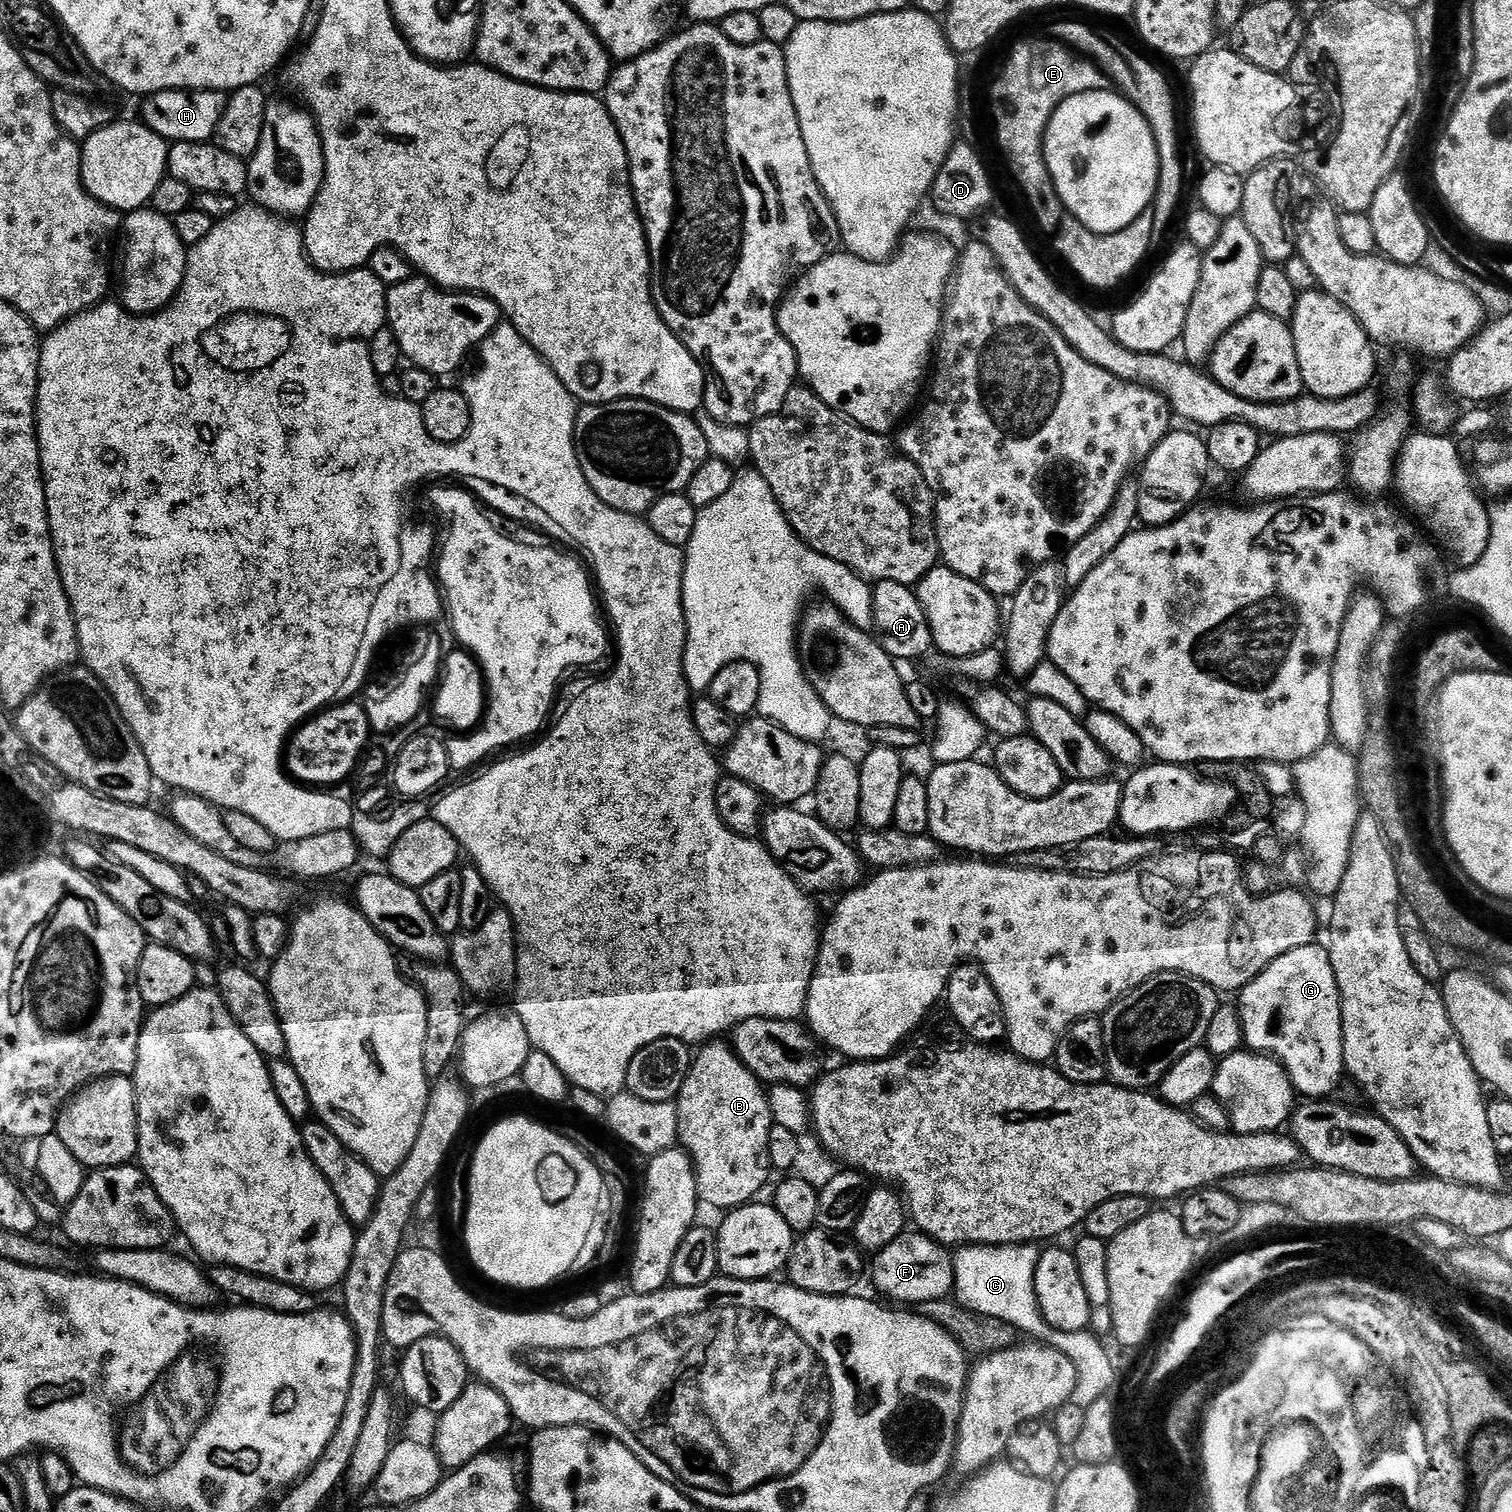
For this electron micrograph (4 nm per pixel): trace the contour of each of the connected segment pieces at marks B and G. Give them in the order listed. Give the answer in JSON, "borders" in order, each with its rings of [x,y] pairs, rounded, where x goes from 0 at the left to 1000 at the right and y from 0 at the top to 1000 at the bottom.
{"borders":[[[[479,689],[466,690],[460,696],[454,716],[446,729],[448,737],[448,757],[457,765],[462,793],[471,799],[483,800],[499,794],[508,780],[509,771],[507,765],[512,743],[508,733],[508,726],[505,721],[503,721],[503,715],[493,706],[481,690],[476,690]]],[[[868,623],[846,632],[832,647],[829,647],[819,657],[819,671],[821,688],[829,696],[843,700],[852,711],[858,723],[866,725],[866,728],[873,729],[886,717],[890,711],[889,685],[886,673],[886,655],[882,647],[882,639],[875,624]]]]}

